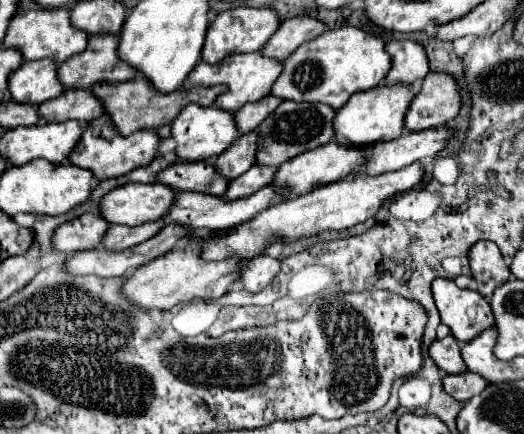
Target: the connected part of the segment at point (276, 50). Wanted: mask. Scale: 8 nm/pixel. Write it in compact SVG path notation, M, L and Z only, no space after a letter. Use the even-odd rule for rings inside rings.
M296 16L296 18L284 20L268 40L266 48L262 48L262 54L284 62L298 46L302 46L304 42L310 42L312 38L318 38L326 30L328 30L326 24L308 16Z

